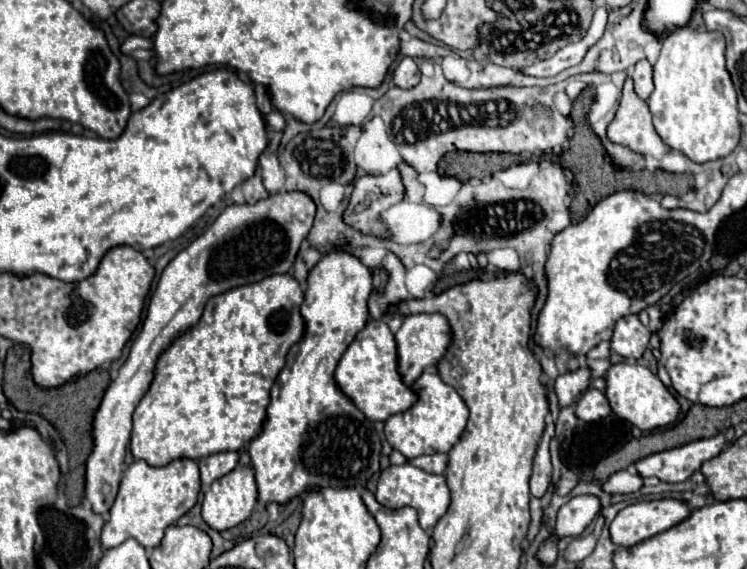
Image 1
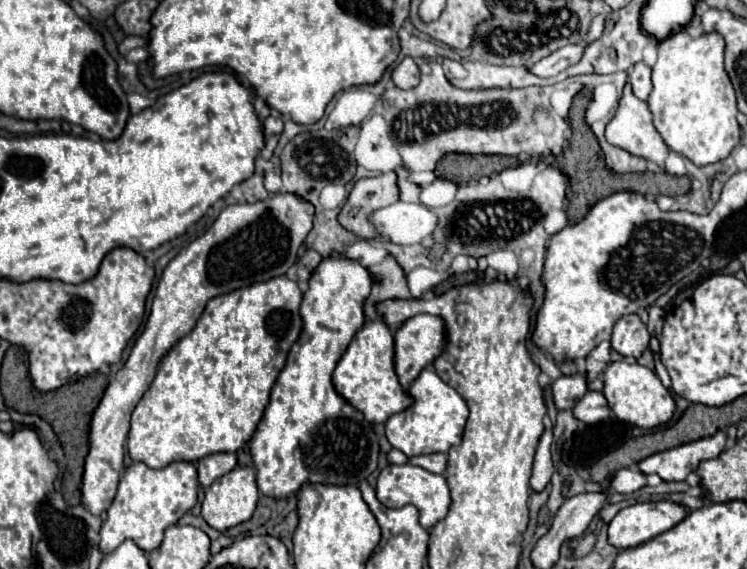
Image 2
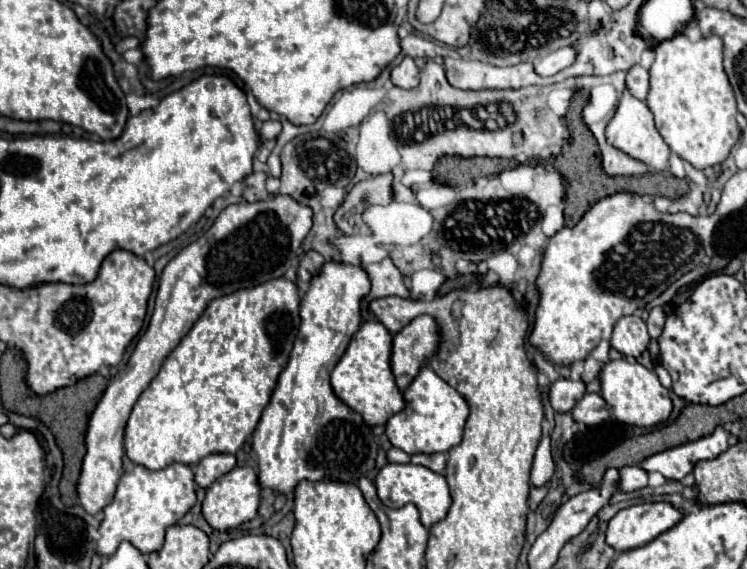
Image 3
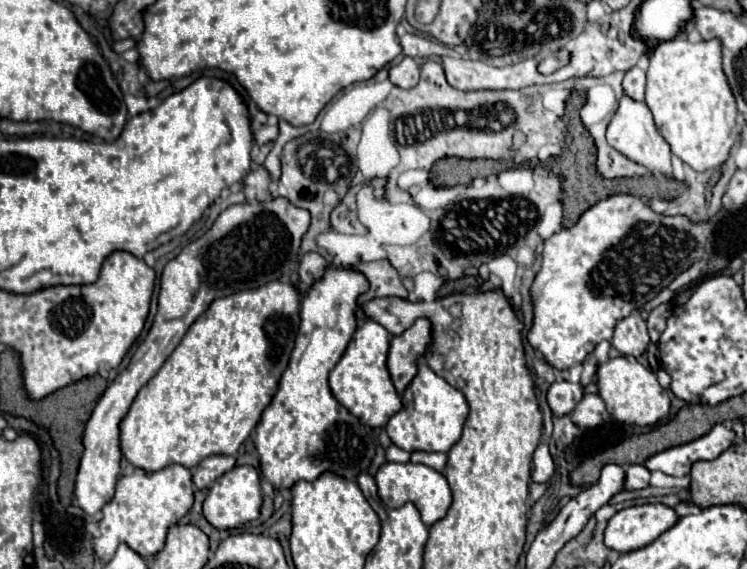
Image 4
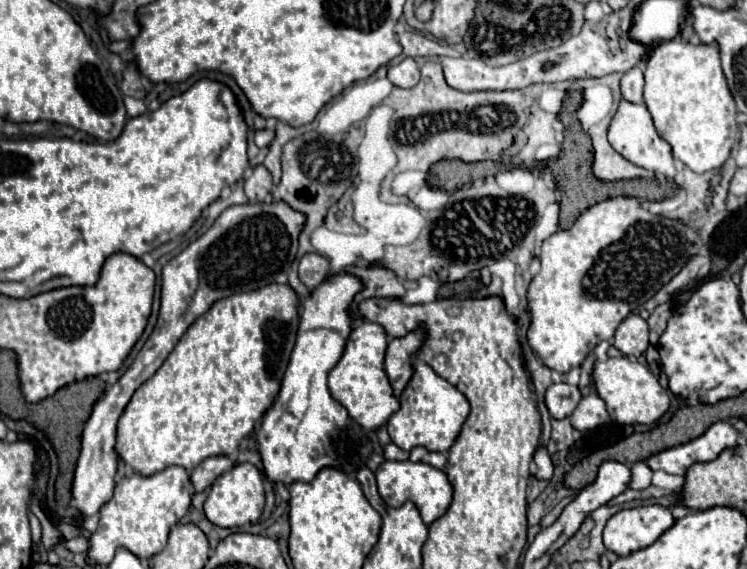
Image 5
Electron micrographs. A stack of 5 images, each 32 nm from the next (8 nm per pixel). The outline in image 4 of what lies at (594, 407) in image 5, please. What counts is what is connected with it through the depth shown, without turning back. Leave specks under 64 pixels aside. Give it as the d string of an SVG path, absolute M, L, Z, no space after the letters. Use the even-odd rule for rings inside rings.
M586 394L578 406L574 408L574 412L570 414L572 422L584 428L596 428L604 422L610 420L610 414L606 410L604 400L600 398L600 394Z

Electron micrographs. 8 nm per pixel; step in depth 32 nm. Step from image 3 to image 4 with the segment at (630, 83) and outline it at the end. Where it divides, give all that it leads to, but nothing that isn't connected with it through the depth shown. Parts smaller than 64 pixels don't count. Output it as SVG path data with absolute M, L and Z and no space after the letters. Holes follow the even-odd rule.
M632 68L626 72L624 76L624 92L634 98L634 100L644 100L644 92L646 92L646 72L642 68Z

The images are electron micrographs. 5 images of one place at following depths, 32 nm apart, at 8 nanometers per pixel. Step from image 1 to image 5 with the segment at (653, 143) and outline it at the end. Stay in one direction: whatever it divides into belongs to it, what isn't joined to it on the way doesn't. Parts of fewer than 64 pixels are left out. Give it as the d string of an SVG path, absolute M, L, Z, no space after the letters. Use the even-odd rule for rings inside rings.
M620 100L618 112L614 114L610 128L608 128L608 142L616 152L620 152L626 160L630 160L636 166L646 168L654 176L664 176L664 178L674 178L674 158L670 144L656 132L652 116L644 104L634 104L628 100Z

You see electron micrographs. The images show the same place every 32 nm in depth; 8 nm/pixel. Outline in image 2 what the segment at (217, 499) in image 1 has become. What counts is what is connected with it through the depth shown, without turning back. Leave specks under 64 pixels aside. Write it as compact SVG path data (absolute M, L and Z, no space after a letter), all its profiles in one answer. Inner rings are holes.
M236 466L232 472L228 472L226 476L222 476L220 480L216 480L208 490L206 490L206 498L202 502L202 518L218 532L224 532L232 526L238 526L246 520L250 520L254 508L258 502L258 486L256 486L256 476L254 476L254 468L248 466Z

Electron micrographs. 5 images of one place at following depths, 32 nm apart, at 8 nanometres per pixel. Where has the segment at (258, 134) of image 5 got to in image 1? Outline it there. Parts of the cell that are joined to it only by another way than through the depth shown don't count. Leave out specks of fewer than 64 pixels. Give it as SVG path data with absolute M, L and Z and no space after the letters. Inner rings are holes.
M274 109L268 116L266 116L266 124L272 128L272 130L282 130L286 126L286 120L284 120L284 114Z

